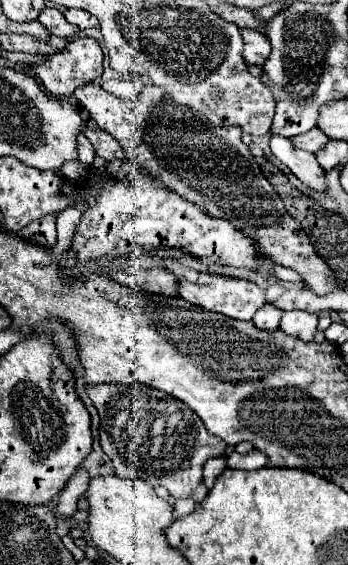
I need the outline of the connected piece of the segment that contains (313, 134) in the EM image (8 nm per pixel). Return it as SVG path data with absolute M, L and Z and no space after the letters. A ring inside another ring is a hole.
M312 128L308 130L306 134L300 134L300 136L294 136L292 138L294 146L300 148L300 150L308 150L308 152L316 152L318 148L322 148L322 144L326 144L326 134L320 132L320 128Z

